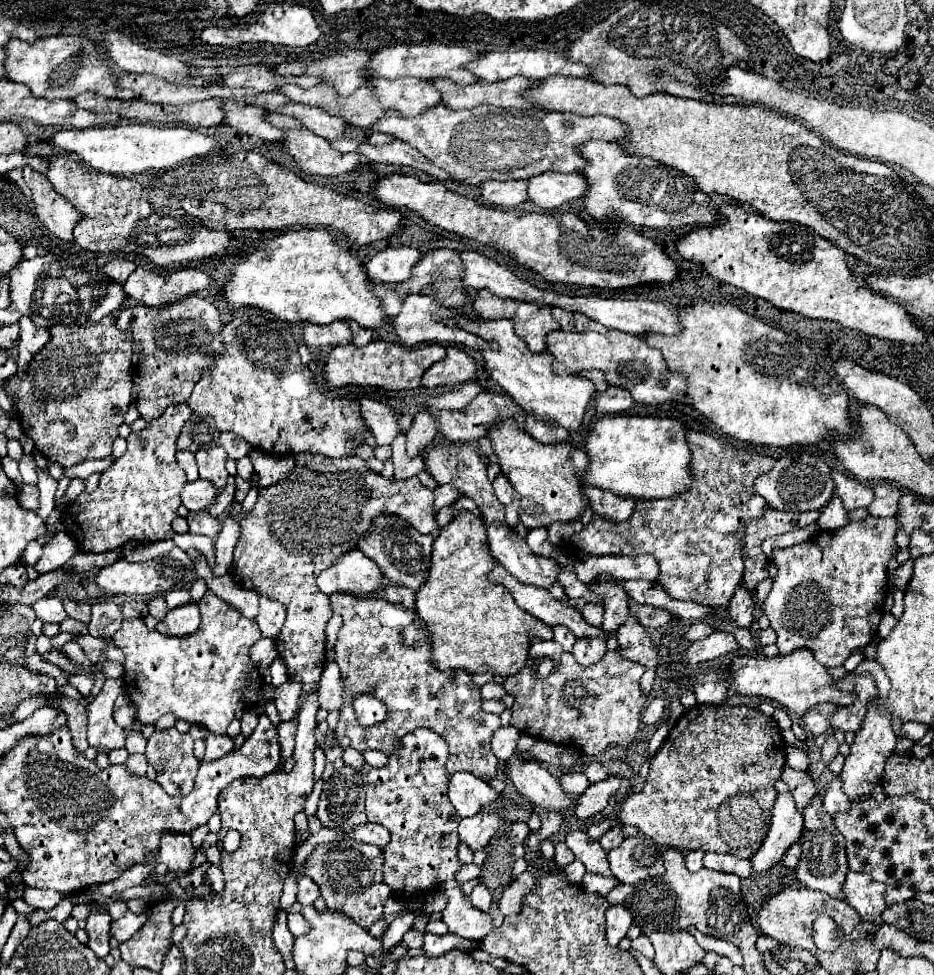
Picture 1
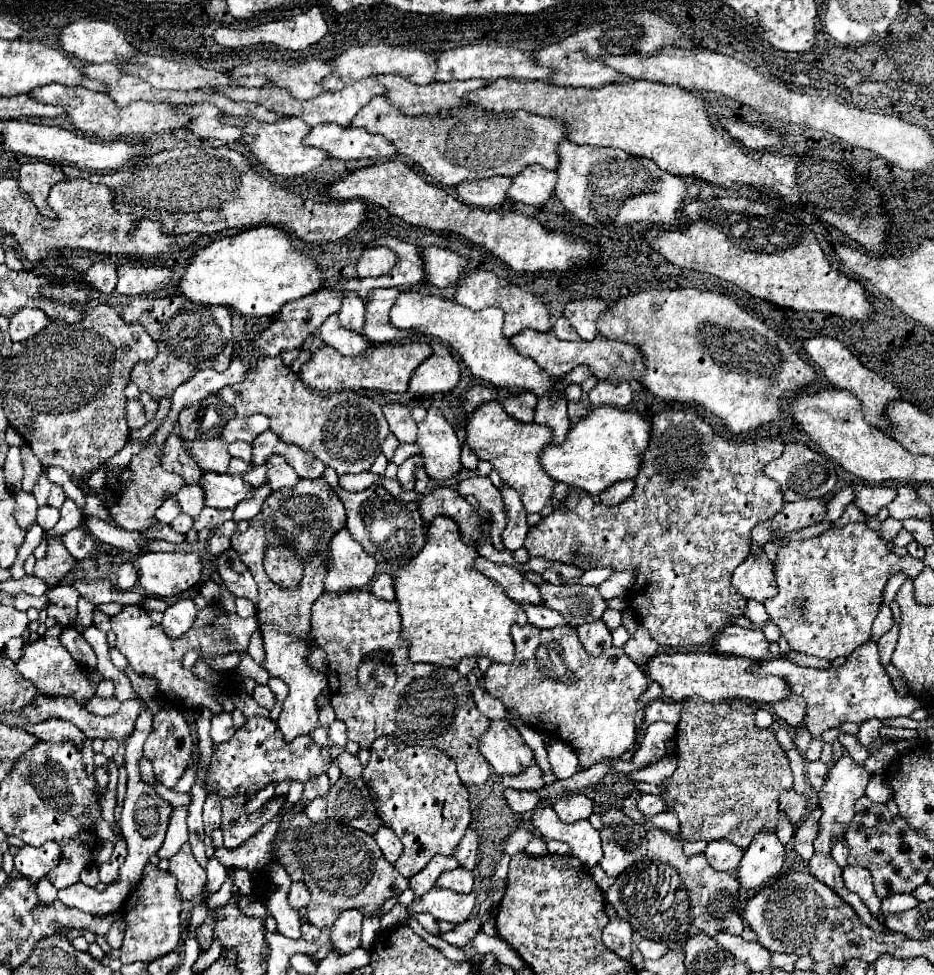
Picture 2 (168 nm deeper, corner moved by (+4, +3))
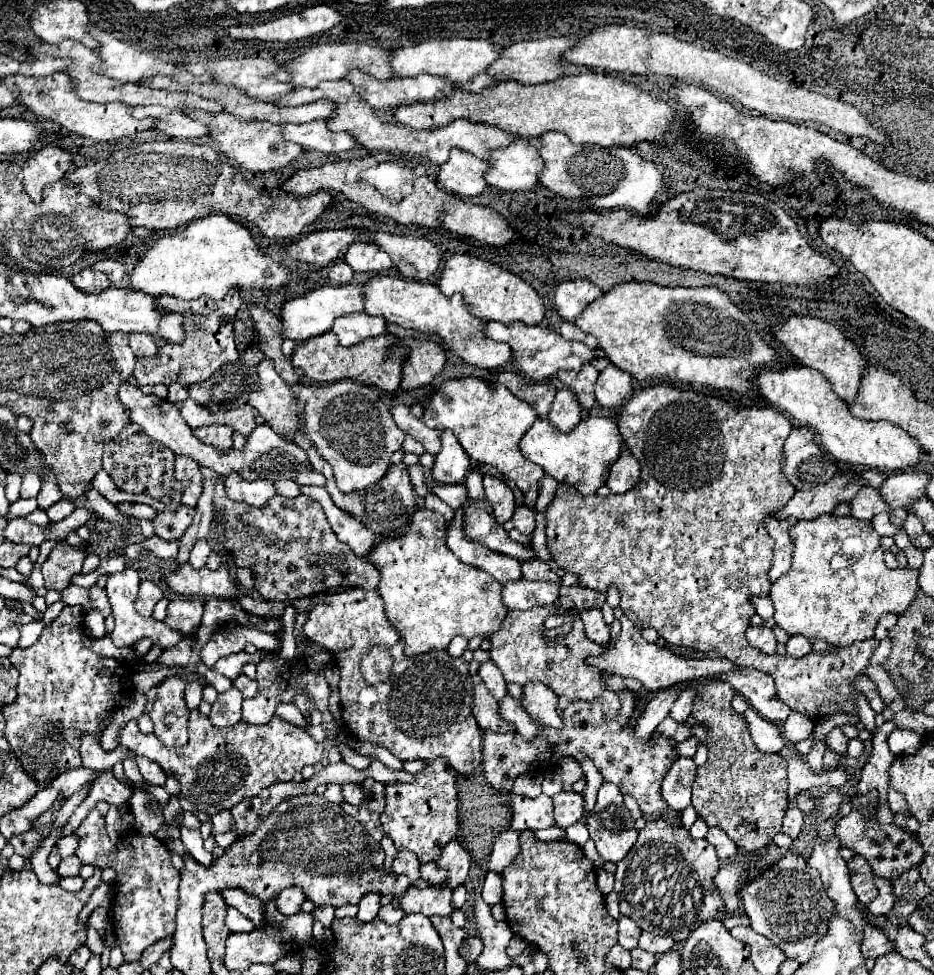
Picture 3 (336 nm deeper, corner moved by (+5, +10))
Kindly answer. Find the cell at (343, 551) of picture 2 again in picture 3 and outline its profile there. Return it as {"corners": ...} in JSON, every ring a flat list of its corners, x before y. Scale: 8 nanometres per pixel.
{"corners":[[302,486,302,494,308,494,310,498,314,498,314,500,318,500,322,504,322,508,324,508,324,512,328,516,328,522,330,522,332,530,336,532,338,540,348,544,354,550,356,556,364,558,372,550,374,534,364,526,364,522,360,518,352,516,350,512,340,510,332,502,328,490,316,488,316,486]]}

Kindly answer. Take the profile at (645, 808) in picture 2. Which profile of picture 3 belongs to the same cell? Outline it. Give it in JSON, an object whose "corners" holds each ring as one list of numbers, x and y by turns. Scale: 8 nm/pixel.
{"corners":[[678,758,670,772,666,774,662,784,662,796,672,808,684,810,686,806,690,806,696,768,698,766,694,764,692,758]]}

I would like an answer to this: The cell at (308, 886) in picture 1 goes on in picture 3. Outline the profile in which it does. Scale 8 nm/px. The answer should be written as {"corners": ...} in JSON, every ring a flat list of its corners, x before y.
{"corners":[[286,888,286,890,282,890,280,894,278,894,278,898,276,898,276,908,278,908,278,912,280,914,284,914,284,916,292,916,292,914,296,914,298,910,300,910,300,906,304,904,304,900,306,900,306,896,304,896,304,892,302,892,302,888]]}

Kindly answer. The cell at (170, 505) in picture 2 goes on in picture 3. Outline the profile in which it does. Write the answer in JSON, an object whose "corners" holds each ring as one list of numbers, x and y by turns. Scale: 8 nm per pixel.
{"corners":[[121,502,114,504,122,514,134,518,154,518,156,510,150,508,148,504,140,504,140,502]]}

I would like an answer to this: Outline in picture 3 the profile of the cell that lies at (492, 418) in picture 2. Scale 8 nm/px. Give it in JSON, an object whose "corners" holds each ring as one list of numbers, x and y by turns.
{"corners":[[448,378,442,386,430,396,424,404,422,422,428,428,436,430,452,430,466,450,466,454,482,464,490,464,498,468,504,476,508,476,522,492,526,492,532,484,542,480,544,472,538,464,530,464,522,452,518,452,518,442,536,420,534,408,524,400,518,400,508,392,502,384,490,384,484,378]]}

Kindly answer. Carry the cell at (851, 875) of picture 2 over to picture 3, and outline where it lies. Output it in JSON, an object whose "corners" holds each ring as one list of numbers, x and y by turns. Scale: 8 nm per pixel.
{"corners":[[854,856,848,862,848,868,850,868,850,882,852,882,852,888,858,896,858,900,862,904,872,902,878,896,878,888,874,884,874,874,872,874,872,868,866,862,866,858]]}

